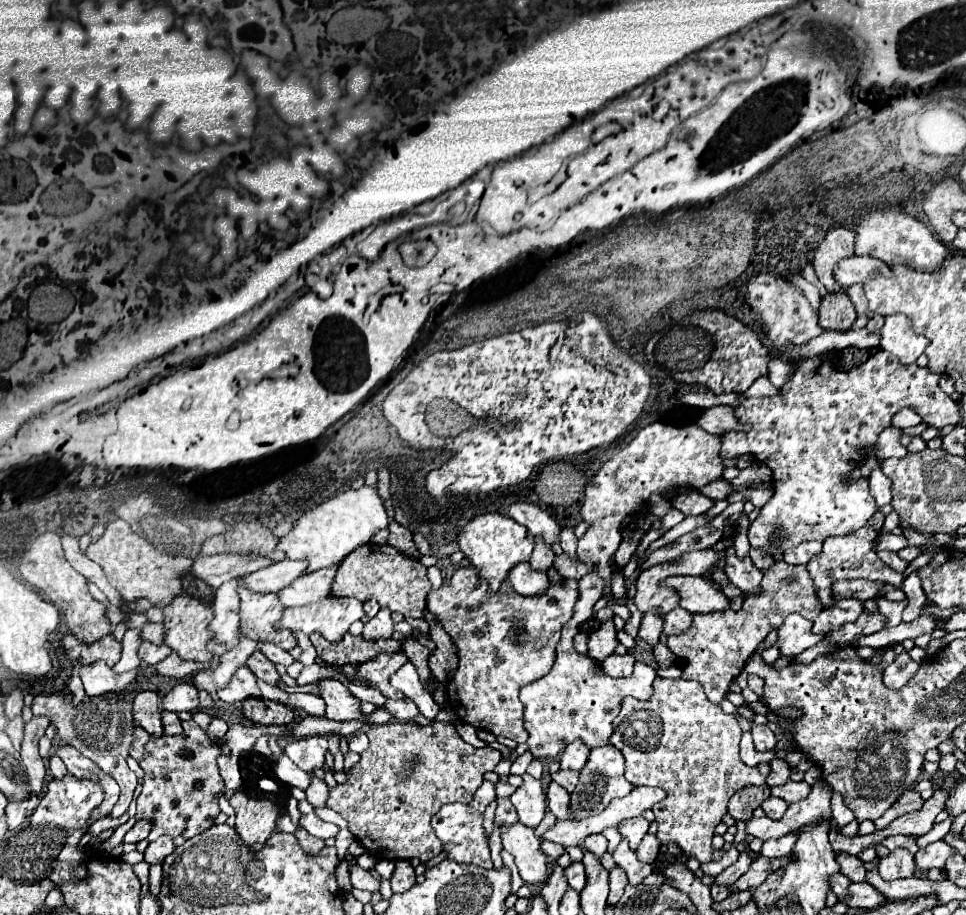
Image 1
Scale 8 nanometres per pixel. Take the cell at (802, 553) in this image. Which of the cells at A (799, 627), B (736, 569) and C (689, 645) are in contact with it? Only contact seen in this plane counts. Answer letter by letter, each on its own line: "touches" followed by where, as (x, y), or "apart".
A: apart
B: apart
C: touches (793, 564)

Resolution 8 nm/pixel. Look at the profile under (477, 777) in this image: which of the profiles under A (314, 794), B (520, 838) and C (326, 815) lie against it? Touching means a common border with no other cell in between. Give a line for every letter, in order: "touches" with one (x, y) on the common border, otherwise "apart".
A: touches (327, 796)
B: apart
C: touches (339, 814)

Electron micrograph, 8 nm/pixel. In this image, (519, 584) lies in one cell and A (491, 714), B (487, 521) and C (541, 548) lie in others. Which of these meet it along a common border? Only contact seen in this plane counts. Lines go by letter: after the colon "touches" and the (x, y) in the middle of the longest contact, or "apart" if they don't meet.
A: touches (525, 594)
B: touches (513, 565)
C: touches (535, 568)

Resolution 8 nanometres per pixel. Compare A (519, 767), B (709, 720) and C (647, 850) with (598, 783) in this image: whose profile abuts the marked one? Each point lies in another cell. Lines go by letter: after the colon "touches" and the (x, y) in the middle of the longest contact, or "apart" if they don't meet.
A: apart
B: touches (624, 763)
C: apart

